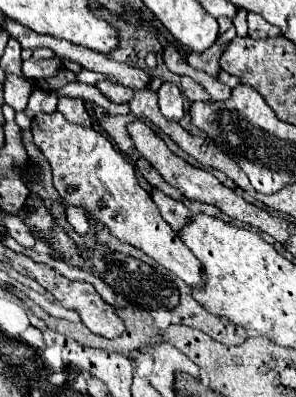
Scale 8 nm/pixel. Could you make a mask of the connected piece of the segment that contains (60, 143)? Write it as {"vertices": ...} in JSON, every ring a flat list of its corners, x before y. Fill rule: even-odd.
{"vertices":[[57,110,51,114,39,114,33,120,33,142,41,148,53,170,53,184,69,206,83,208,95,222,109,228,109,232,151,256,155,262,171,270,189,286,201,286,201,264,187,250,183,240,161,218,159,208,143,190,135,178,133,166,113,146,113,142,93,128,83,128,67,122]]}

